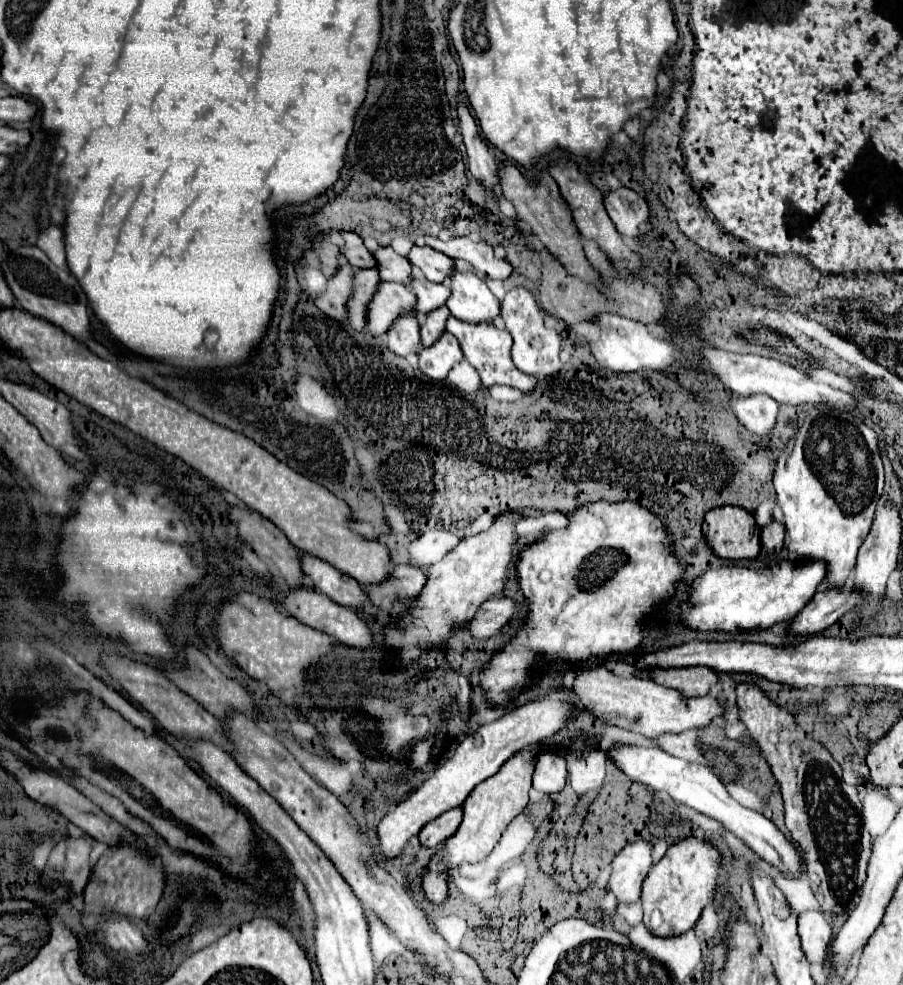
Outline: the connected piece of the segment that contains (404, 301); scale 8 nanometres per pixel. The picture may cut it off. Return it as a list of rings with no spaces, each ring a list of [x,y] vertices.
[[[382,282],[368,306],[366,330],[374,336],[384,336],[390,330],[390,324],[394,324],[394,320],[398,320],[398,316],[404,316],[406,312],[418,316],[414,292],[396,282]]]

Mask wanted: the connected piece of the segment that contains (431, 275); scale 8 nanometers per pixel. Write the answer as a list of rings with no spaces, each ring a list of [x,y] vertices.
[[[414,246],[408,254],[408,260],[418,266],[426,280],[430,282],[446,282],[454,272],[454,260],[442,252],[432,250],[430,246]]]

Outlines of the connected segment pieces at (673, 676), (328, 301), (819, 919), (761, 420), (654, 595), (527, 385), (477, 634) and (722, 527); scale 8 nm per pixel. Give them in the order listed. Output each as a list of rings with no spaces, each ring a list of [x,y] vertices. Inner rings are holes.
[[[686,666],[686,668],[652,668],[650,678],[656,684],[664,684],[682,692],[682,696],[706,696],[714,684],[718,684],[718,674],[706,666]]]
[[[342,256],[340,270],[332,280],[328,280],[328,290],[324,292],[324,296],[318,296],[314,302],[332,320],[346,322],[346,316],[348,316],[346,302],[352,298],[352,294],[354,294],[354,272],[348,260]]]
[[[806,910],[798,914],[798,934],[808,962],[824,962],[828,958],[832,926],[820,912]]]
[[[734,396],[730,400],[730,408],[734,416],[754,434],[768,436],[774,430],[776,414],[778,414],[778,402],[770,396],[750,396],[750,398],[738,398]]]
[[[594,502],[594,504],[588,504],[586,508],[580,508],[580,510],[574,510],[572,514],[568,514],[570,518],[570,526],[566,530],[552,530],[544,536],[542,542],[538,544],[532,544],[528,548],[524,548],[524,552],[520,554],[520,562],[518,562],[518,580],[520,580],[520,590],[524,592],[524,596],[530,600],[530,616],[528,616],[528,622],[526,622],[526,628],[510,642],[506,644],[506,648],[502,648],[500,654],[496,654],[490,662],[490,666],[486,670],[482,670],[482,676],[480,676],[480,684],[482,688],[486,690],[486,698],[490,698],[494,704],[498,706],[506,706],[510,702],[510,696],[516,694],[528,680],[528,668],[540,660],[540,658],[548,658],[548,660],[554,660],[554,658],[560,658],[560,660],[570,660],[570,662],[580,662],[580,660],[586,660],[590,656],[604,656],[604,654],[612,654],[612,652],[630,652],[632,648],[636,648],[640,642],[642,642],[642,634],[644,634],[644,628],[640,626],[640,618],[648,616],[653,605],[668,596],[672,596],[674,592],[674,584],[676,580],[680,578],[682,574],[682,566],[676,562],[676,558],[670,554],[670,548],[668,548],[668,534],[662,526],[662,522],[650,514],[646,508],[642,508],[640,504],[634,504],[634,502],[620,502],[620,504],[612,504],[612,502]]]
[[[454,316],[448,318],[446,330],[458,338],[462,352],[464,352],[464,358],[478,370],[482,384],[486,388],[502,384],[502,386],[518,388],[524,394],[530,394],[536,388],[538,380],[534,376],[522,376],[522,372],[516,370],[516,366],[512,364],[512,358],[510,358],[512,336],[506,330],[498,330],[498,328],[494,328],[494,324],[468,324],[468,322],[462,322]]]
[[[490,598],[490,600],[486,600],[470,624],[472,636],[476,640],[486,640],[486,638],[494,636],[502,626],[506,626],[514,618],[518,606],[520,604],[512,598]]]
[[[722,506],[710,510],[702,532],[718,558],[750,560],[760,554],[760,530],[744,508]]]

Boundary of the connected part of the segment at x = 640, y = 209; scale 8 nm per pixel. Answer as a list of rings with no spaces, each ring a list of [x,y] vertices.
[[[620,188],[618,192],[610,192],[604,198],[604,206],[622,236],[636,240],[642,238],[644,232],[640,230],[640,224],[648,222],[648,204],[640,194],[628,188]]]

